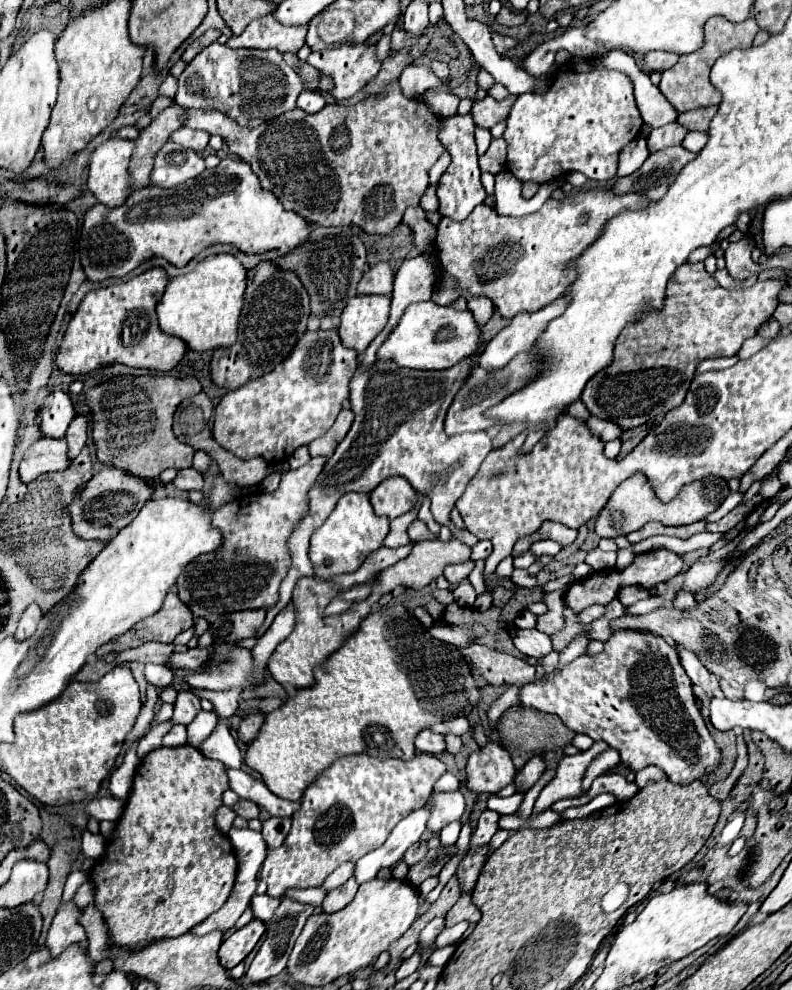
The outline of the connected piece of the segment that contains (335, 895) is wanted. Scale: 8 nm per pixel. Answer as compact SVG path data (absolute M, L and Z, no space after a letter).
M349 879L349 881L343 883L341 887L329 891L327 897L325 897L325 901L323 901L323 905L321 905L323 911L333 913L333 911L341 911L343 907L347 907L347 905L353 901L353 897L355 897L357 887L359 887L359 883L357 883L355 879Z

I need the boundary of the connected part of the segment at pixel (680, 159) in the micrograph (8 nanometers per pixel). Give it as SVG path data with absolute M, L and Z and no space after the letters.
M669 147L657 153L651 153L647 161L631 175L619 177L613 185L615 193L643 193L651 201L659 201L667 189L671 187L671 181L675 175L679 175L679 169L693 161L697 155L679 147Z

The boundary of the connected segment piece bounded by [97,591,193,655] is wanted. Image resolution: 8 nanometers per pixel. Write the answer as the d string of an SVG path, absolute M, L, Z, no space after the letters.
M175 591L167 593L159 613L139 621L131 631L127 631L123 637L119 637L119 643L117 639L109 641L107 645L103 645L97 653L121 653L129 647L137 647L141 643L147 643L147 641L159 641L159 643L173 643L173 639L191 629L193 627L193 615L191 611L187 609L187 605L183 605L183 601L177 597Z

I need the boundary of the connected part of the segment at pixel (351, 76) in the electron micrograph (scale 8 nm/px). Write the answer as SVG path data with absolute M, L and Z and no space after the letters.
M367 43L341 45L331 51L311 53L307 63L333 81L331 95L337 101L353 97L381 69L377 45Z

